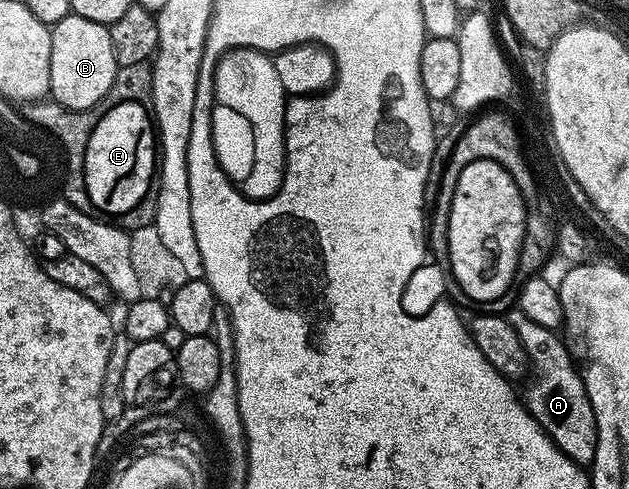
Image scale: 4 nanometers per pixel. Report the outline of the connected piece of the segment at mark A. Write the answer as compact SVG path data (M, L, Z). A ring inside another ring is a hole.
M519 309L510 310L507 318L521 342L521 348L525 350L528 370L533 370L525 387L525 395L523 391L523 402L530 417L568 459L582 465L592 464L597 448L595 409L587 397L581 372L569 354L564 338L556 330L535 325L535 321Z

